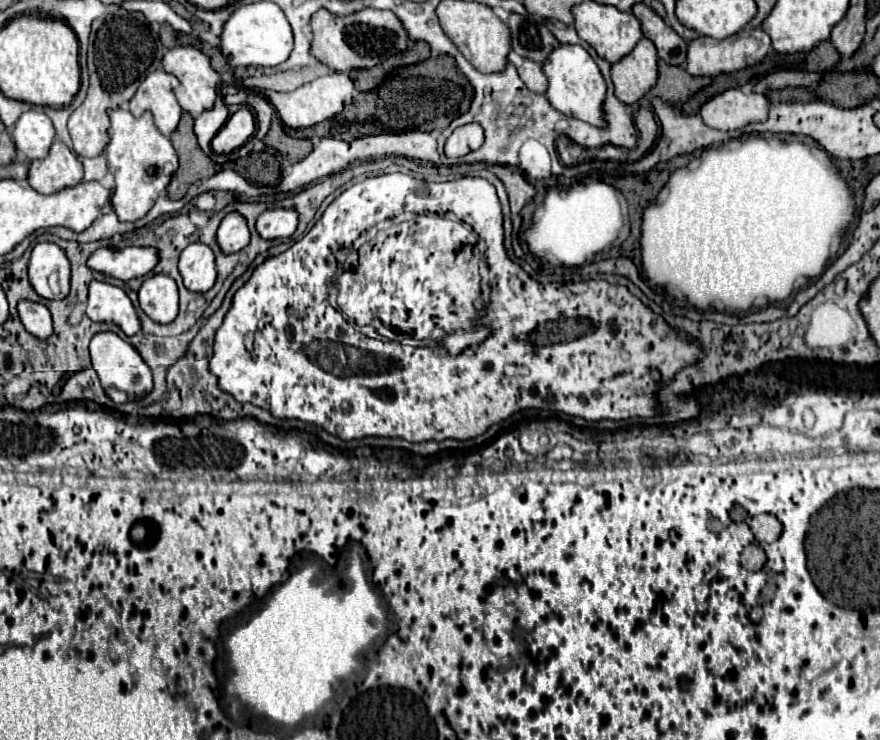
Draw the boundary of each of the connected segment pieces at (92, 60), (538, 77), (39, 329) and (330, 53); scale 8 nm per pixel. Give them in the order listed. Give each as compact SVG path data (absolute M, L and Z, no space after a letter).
M120 8L106 18L96 18L90 32L88 44L88 72L90 88L86 100L72 112L68 120L68 130L74 142L74 152L78 156L100 156L108 146L108 108L122 108L132 100L140 82L154 70L160 68L164 46L158 34L150 28L148 20L140 12L128 12Z
M524 60L524 64L518 68L518 74L520 74L522 82L528 86L528 90L532 90L536 94L544 94L544 88L548 88L548 78L542 72L542 64Z
M20 300L18 302L18 316L24 328L34 334L36 338L44 340L52 334L52 318L50 312L44 304L30 302L30 300Z
M366 8L360 12L354 12L350 16L332 16L326 10L318 10L312 20L312 56L320 60L322 64L330 66L334 72L348 72L356 68L372 68L384 62L390 56L402 54L408 50L410 40L404 24L400 24L400 18L394 12L388 10L376 10Z

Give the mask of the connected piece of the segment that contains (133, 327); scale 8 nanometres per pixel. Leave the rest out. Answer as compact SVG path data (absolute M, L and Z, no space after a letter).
M92 280L86 306L86 316L94 322L118 324L126 336L132 336L140 330L140 320L130 298L114 284Z

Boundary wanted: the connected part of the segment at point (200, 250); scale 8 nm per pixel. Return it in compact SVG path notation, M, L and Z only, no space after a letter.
M190 244L184 248L178 262L184 286L190 292L208 292L216 280L214 254L204 244Z

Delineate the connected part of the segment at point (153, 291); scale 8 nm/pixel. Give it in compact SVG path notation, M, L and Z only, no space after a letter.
M166 274L146 278L138 290L140 308L158 324L170 324L178 314L178 288Z

